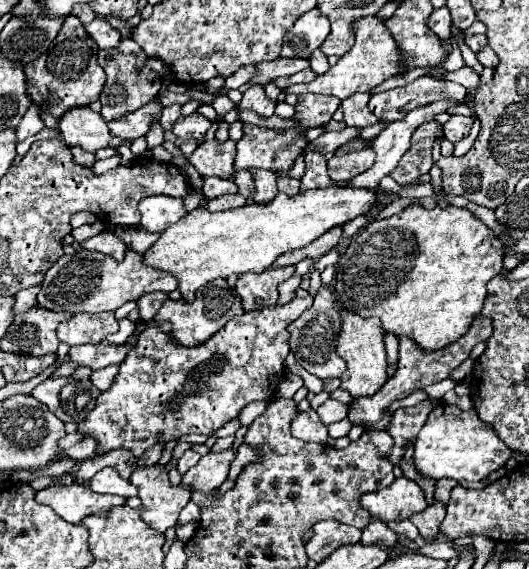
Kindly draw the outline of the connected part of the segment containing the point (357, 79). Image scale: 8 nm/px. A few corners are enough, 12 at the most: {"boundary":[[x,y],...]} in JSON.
{"boundary":[[377,16],[355,22],[355,44],[325,74],[285,94],[341,100],[399,74],[395,40]]}

